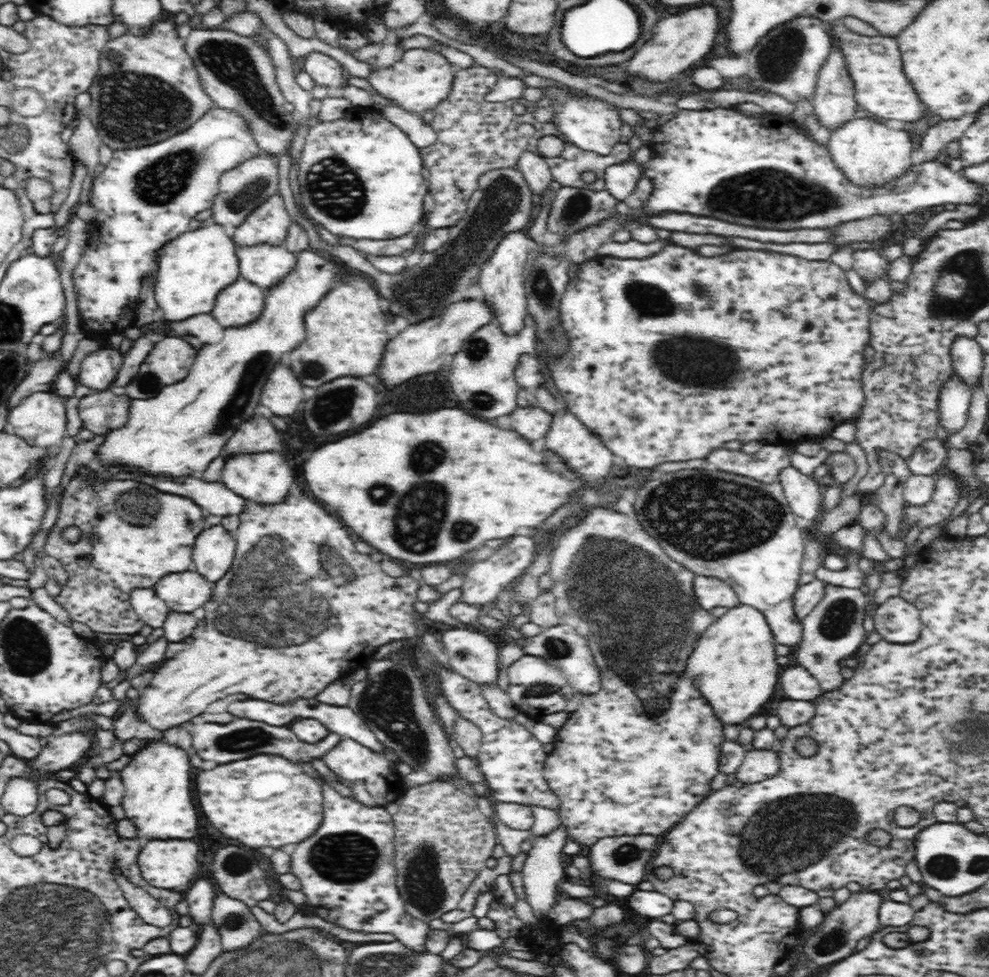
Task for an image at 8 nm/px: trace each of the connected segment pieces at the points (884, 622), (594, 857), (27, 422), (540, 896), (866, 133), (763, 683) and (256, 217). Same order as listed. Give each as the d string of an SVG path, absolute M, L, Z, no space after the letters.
M892 596L886 602L873 607L870 617L874 622L875 637L882 638L888 644L910 645L919 639L923 627L918 608L900 596Z
M650 834L636 836L606 836L598 839L586 852L593 880L616 880L626 884L638 885L645 880L646 864L652 859L660 843L660 837Z
M52 391L31 394L10 410L7 421L14 426L15 435L36 448L59 447L67 436L65 404Z
M563 825L558 826L554 832L546 834L546 836L533 836L531 849L527 852L524 866L521 868L521 876L523 878L523 886L525 888L525 897L533 913L538 919L545 918L549 910L557 902L558 889L556 884L565 875L565 868L562 866L562 848L566 841L570 838L567 834L567 828Z
M856 117L844 122L842 127L831 132L830 144L827 145L829 153L832 154L833 161L849 177L850 182L858 186L886 186L888 182L894 182L906 170L912 166L912 142L908 132L900 127L898 130L888 128L886 124L874 121L865 117Z
M744 604L730 608L696 637L690 674L697 678L697 689L702 690L701 696L713 707L722 724L744 725L772 698L783 669L776 663L775 644L773 631L763 612Z
M276 193L252 210L236 227L231 238L238 247L256 244L280 246L285 242L290 223L284 200Z

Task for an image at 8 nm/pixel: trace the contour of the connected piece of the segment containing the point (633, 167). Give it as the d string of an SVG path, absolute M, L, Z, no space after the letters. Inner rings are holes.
M637 162L615 164L605 170L605 189L619 201L625 200L637 188L644 171Z

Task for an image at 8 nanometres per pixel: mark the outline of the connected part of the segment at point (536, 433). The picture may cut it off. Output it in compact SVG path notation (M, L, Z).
M540 406L518 407L510 416L510 428L522 434L526 440L541 442L548 432L551 420L552 415Z

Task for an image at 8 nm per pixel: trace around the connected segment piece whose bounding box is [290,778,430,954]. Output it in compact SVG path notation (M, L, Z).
M327 778L322 781L322 788L322 826L314 838L300 842L292 852L290 873L300 879L300 892L306 894L310 906L332 910L328 914L320 914L328 922L358 932L388 932L394 934L408 950L424 954L429 924L406 913L396 884L393 816L385 807L368 807L352 797L340 795Z

